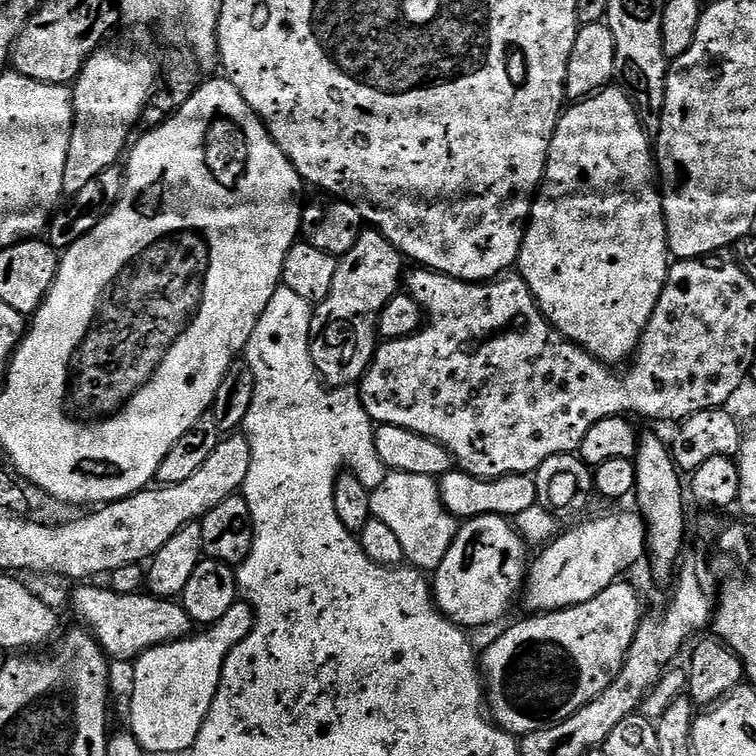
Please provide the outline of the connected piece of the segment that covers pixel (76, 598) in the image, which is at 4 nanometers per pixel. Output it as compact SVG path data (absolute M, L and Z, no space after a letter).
M92 586L77 587L80 589L72 596L72 608L81 620L77 621L91 632L105 656L113 661L135 661L147 648L185 639L193 631L193 620L186 614L183 603L175 599L140 592L113 592L108 586L88 587Z

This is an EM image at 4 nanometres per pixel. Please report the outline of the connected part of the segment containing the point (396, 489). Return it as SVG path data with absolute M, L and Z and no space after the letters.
M389 471L387 475L377 488L371 489L370 506L373 517L386 522L386 526L394 530L394 535L402 545L405 561L411 567L418 568L425 574L435 573L442 558L446 558L446 550L450 550L458 521L440 503L440 490L433 477L393 471Z

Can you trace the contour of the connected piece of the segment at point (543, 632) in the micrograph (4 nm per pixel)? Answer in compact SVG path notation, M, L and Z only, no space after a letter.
M624 583L611 584L606 590L602 590L602 594L598 594L598 598L590 598L590 602L582 602L578 606L570 606L557 612L525 615L525 620L520 620L517 624L510 625L485 652L482 652L482 680L486 685L486 704L490 709L491 719L499 727L519 738L539 728L546 728L550 724L559 724L561 720L570 718L578 710L582 710L591 700L598 698L614 683L617 674L624 669L624 659L628 656L630 646L636 640L636 631L642 619L640 596L630 585Z

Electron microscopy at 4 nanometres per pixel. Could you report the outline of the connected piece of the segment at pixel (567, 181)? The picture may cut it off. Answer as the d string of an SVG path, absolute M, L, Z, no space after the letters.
M609 86L603 88L602 91L594 93L593 96L587 97L579 102L573 103L561 115L558 126L554 130L554 138L550 142L550 150L548 151L548 165L544 171L543 181L532 201L532 214L528 217L528 226L524 229L524 241L520 247L520 259L518 261L518 275L521 280L530 286L532 297L536 300L536 305L540 308L540 313L549 320L567 340L571 340L573 344L584 348L589 352L595 360L601 360L603 364L609 366L623 365L625 362L631 361L632 357L636 355L636 348L640 344L642 334L646 330L646 326L650 322L650 318L654 314L654 306L658 306L658 298L662 294L662 290L666 286L666 278L668 277L668 270L670 267L670 253L668 250L668 227L664 221L664 201L662 199L661 189L658 187L658 165L654 159L654 144L648 135L648 131L644 128L644 123L640 121L640 114L635 104L632 102L632 97L623 87Z

